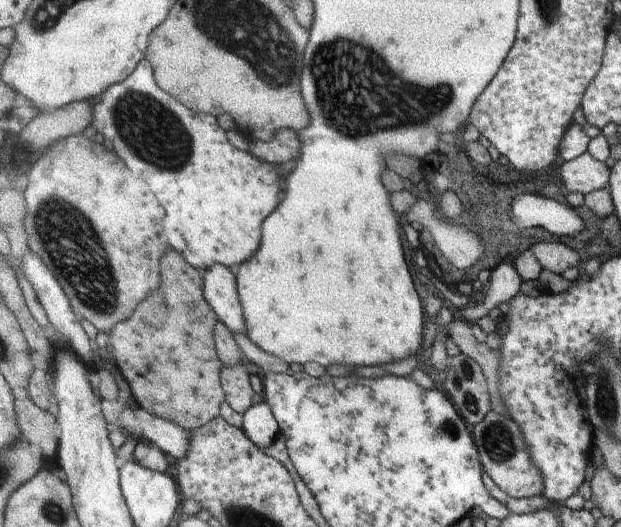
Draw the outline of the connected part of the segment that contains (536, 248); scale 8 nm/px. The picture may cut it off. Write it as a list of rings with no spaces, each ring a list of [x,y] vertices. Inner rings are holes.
[[[563,242],[535,243],[531,250],[544,269],[556,274],[565,272],[571,266],[577,266],[579,262],[577,253]]]

